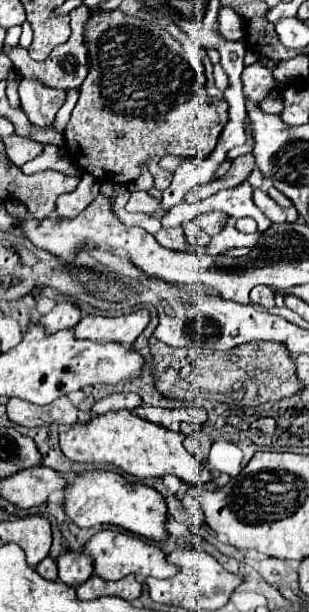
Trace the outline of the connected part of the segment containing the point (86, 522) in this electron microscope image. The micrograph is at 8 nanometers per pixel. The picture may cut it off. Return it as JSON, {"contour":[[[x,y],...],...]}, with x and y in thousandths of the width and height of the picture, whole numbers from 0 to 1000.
{"contour":[[[272,770],[207,796],[207,838],[252,861],[375,858],[440,874],[466,874],[505,884],[544,877],[531,864],[537,822],[511,802],[460,789],[421,789],[375,770]]]}

